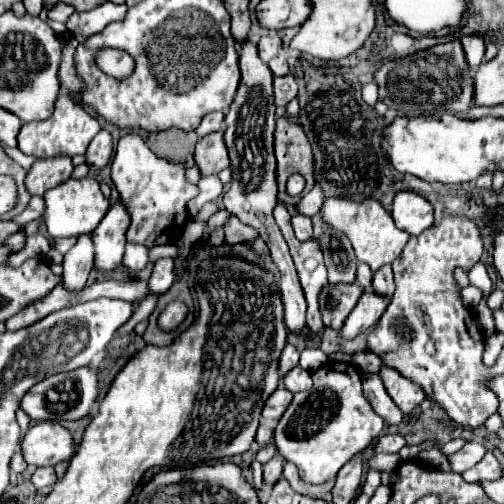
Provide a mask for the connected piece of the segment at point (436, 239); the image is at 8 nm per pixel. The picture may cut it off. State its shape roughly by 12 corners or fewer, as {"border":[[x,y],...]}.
{"border":[[442,217],[392,263],[366,351],[454,423],[482,427],[482,333],[454,277],[478,225]]}

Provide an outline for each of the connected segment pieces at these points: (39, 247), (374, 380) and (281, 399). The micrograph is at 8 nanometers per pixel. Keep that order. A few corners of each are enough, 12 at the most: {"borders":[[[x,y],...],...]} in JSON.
{"borders":[[[28,235],[26,247],[10,255],[8,265],[44,257],[50,243],[44,235]],[[364,375],[364,395],[372,409],[398,425],[404,413],[386,393],[378,375]],[[278,387],[266,401],[260,425],[275,429],[292,403],[292,393]]]}

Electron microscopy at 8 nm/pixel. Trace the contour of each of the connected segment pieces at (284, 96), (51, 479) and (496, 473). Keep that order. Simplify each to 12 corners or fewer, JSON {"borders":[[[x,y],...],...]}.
{"borders":[[[294,75],[274,77],[274,105],[286,105],[298,93]],[[38,467],[32,475],[34,487],[56,483],[54,467]],[[488,451],[472,469],[464,481],[498,479],[502,467]]]}

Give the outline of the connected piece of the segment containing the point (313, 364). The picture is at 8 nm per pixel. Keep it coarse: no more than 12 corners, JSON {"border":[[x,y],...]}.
{"border":[[305,348],[299,365],[316,371],[328,361],[319,348]]}

